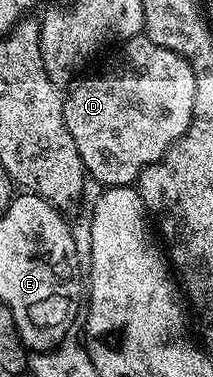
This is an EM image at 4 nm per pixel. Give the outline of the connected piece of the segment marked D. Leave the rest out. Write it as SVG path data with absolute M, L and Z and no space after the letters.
M143 34L129 36L121 44L124 45L109 58L105 68L100 68L89 76L81 75L67 89L64 98L66 130L70 130L74 146L78 146L85 173L91 179L93 176L100 186L109 188L135 185L142 170L161 160L166 150L170 150L170 146L174 146L174 142L178 142L178 138L186 134L194 118L196 79L188 60L174 54L174 50L166 50L166 46L158 46L158 42Z

